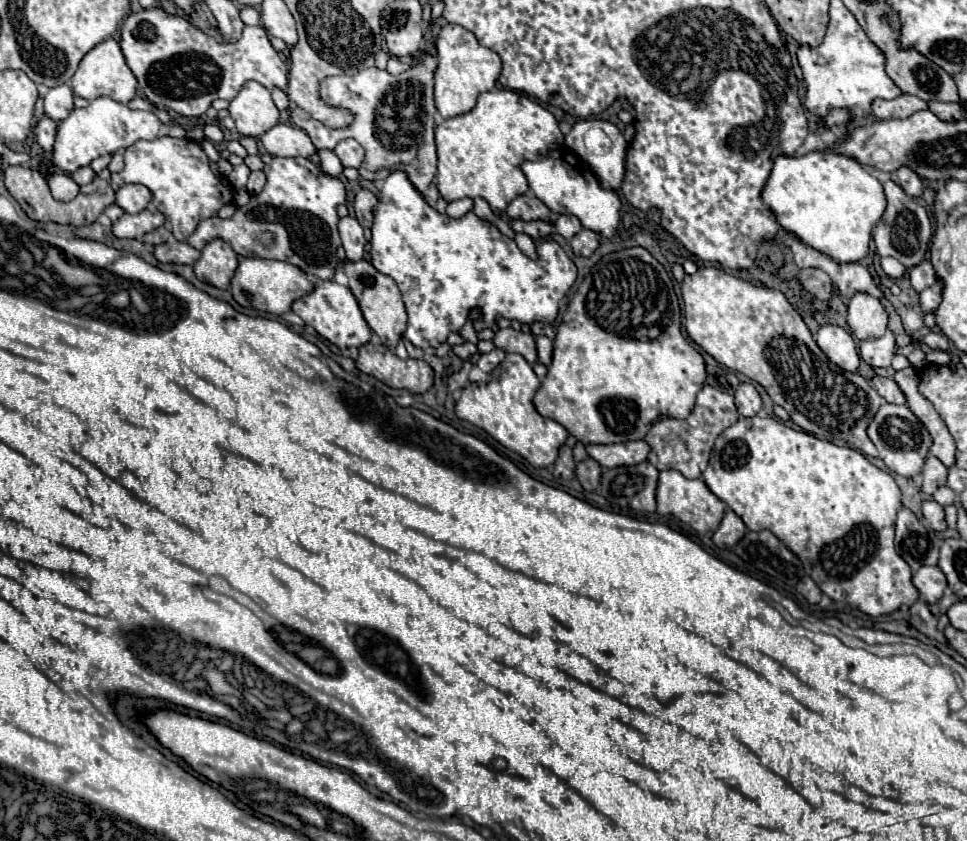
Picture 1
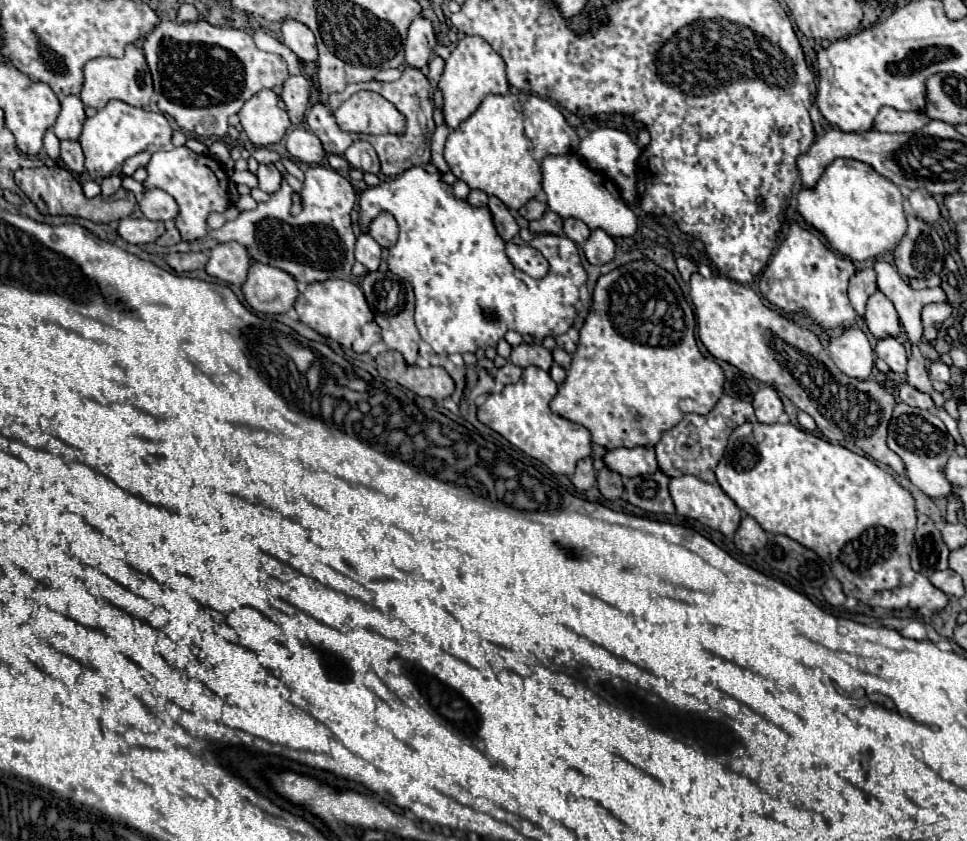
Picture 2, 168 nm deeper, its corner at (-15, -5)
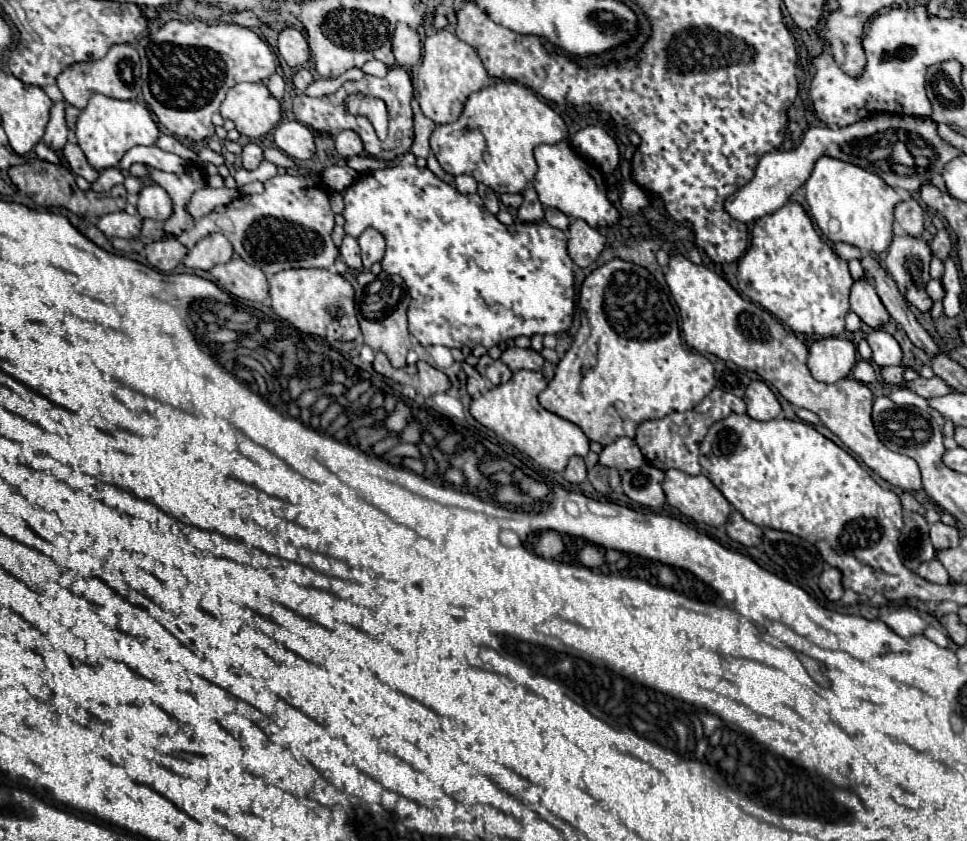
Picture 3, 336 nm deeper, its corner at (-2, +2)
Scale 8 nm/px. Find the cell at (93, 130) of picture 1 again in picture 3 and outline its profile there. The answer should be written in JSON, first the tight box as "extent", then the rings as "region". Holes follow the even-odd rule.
{"extent":[75,94,159,170],"region":[[[93,94],[89,98],[89,104],[85,110],[81,110],[77,124],[75,124],[75,138],[77,146],[83,150],[87,162],[95,170],[105,170],[111,166],[117,166],[121,156],[137,146],[153,146],[159,138],[159,126],[151,118],[151,112],[147,106],[135,102],[135,100],[117,100],[103,94]]]}

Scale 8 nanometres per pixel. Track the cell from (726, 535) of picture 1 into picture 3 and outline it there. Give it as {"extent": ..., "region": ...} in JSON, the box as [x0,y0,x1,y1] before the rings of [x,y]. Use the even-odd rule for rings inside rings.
{"extent":[727,510,761,546],"region":[[[737,510],[731,512],[727,520],[727,536],[743,546],[759,546],[761,544],[761,528],[753,522],[745,520]]]}

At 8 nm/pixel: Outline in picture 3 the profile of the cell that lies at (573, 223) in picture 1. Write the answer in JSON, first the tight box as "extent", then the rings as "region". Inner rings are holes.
{"extent":[545,208,569,232],"region":[[[545,208],[545,222],[563,232],[567,232],[567,228],[569,228],[569,218],[555,208]]]}

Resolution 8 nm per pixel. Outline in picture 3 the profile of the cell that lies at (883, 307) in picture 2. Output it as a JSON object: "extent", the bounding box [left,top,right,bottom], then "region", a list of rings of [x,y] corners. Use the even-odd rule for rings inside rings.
{"extent":[851,278,889,328],"region":[[[865,278],[857,280],[851,288],[851,310],[871,328],[883,328],[889,322],[889,312],[877,296],[875,286]]]}

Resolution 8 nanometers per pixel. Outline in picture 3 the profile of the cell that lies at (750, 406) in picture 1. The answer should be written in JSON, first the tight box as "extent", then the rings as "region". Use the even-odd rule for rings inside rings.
{"extent":[745,380,781,420],"region":[[[753,380],[745,390],[747,414],[753,420],[773,420],[781,412],[781,404],[763,380]]]}

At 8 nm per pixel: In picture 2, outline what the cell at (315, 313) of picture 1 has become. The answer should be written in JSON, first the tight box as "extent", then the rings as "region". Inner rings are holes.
{"extent":[294,279,380,353],"region":[[[328,279],[310,283],[296,299],[294,309],[304,325],[314,329],[316,333],[338,341],[342,347],[354,349],[356,353],[366,353],[374,343],[380,341],[380,327],[372,319],[372,311],[368,311],[368,303],[358,285],[344,279]]]}

